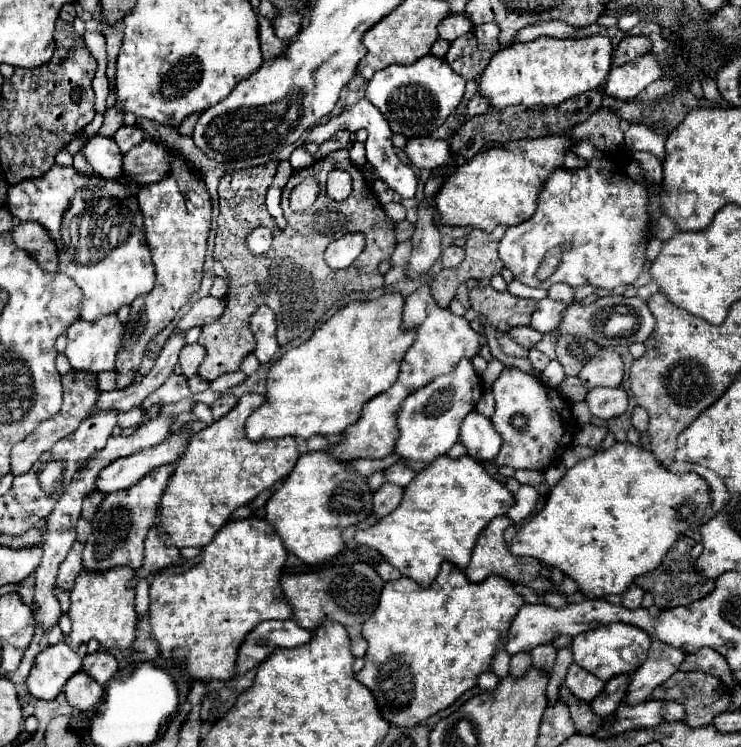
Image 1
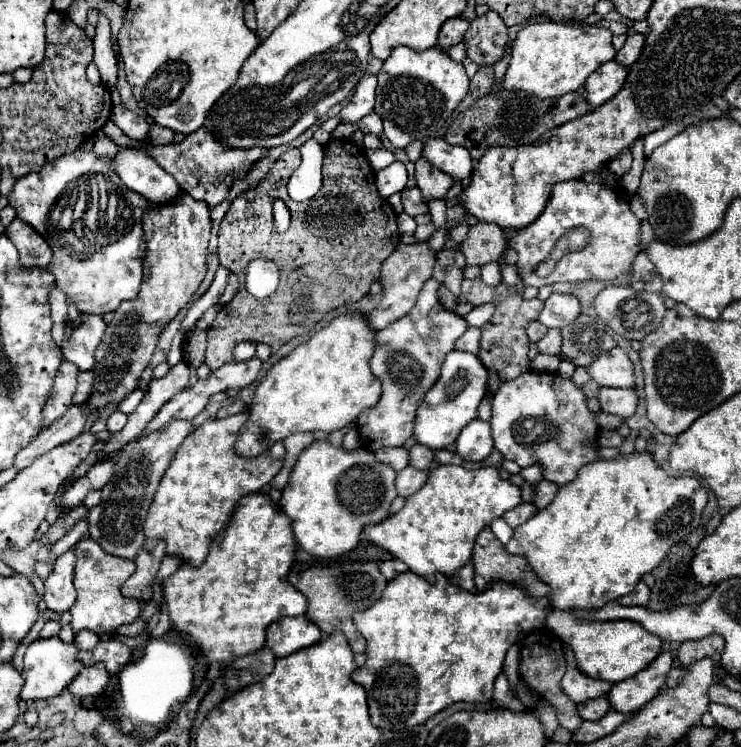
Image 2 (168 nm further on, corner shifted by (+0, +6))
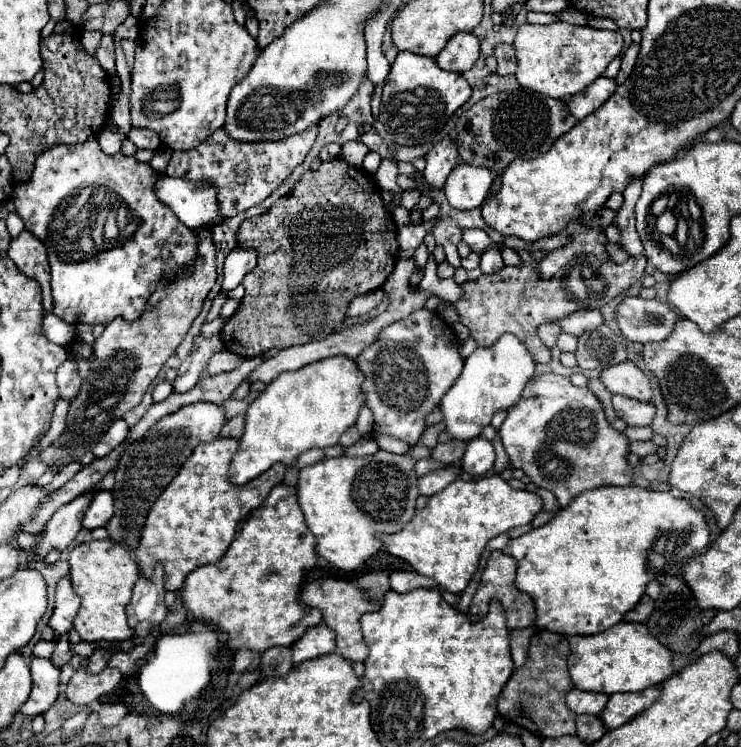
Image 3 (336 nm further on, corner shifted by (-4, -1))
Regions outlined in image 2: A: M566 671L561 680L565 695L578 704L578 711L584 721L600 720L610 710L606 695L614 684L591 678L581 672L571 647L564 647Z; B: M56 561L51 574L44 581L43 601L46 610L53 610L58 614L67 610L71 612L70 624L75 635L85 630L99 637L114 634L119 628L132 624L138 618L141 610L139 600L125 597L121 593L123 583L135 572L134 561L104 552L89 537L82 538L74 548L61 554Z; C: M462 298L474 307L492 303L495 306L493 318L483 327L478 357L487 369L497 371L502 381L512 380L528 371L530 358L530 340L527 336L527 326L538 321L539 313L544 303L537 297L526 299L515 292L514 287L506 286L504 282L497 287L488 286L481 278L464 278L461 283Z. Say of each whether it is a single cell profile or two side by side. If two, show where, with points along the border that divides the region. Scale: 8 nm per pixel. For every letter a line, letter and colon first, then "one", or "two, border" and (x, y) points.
A: two, border (605, 696), (600, 695), (585, 699), (578, 705)
B: two, border (74, 547), (73, 586), (76, 596), (69, 610)
C: one

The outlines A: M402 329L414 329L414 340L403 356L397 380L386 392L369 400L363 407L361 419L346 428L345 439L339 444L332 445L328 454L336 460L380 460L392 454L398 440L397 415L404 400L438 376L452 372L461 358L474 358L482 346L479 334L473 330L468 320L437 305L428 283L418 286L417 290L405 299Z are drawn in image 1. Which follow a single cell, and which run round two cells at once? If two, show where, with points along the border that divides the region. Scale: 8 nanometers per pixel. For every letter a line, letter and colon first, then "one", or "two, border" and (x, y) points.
A: one

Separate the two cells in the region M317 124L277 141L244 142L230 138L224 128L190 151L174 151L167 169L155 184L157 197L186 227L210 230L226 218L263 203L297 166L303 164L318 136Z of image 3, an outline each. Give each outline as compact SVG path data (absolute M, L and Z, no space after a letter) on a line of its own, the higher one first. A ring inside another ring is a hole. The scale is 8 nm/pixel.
M317 124L306 127L302 133L277 141L244 142L230 138L224 128L217 129L208 139L190 151L174 151L164 174L186 181L210 181L217 189L218 205L226 218L263 203L297 166L303 164L318 136Z
M162 174L155 191L161 202L189 229L210 230L226 220L218 205L217 189L210 181L186 181Z

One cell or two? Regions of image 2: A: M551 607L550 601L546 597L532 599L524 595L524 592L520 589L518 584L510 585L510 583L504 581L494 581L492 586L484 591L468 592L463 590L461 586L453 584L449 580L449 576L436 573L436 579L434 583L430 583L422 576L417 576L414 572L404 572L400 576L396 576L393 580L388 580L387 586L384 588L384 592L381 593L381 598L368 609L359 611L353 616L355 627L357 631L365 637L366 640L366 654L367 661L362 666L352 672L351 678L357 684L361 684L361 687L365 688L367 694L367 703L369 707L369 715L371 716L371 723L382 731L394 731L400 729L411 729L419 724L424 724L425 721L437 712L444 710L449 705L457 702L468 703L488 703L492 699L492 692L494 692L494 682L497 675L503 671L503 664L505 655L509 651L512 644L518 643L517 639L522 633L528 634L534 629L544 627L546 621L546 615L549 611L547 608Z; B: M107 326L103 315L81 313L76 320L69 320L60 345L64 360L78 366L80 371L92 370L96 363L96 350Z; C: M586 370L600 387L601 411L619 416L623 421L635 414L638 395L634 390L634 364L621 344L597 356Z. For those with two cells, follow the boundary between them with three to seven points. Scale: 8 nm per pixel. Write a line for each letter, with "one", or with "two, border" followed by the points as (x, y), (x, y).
A: one
B: one
C: two, border (600, 387), (617, 387), (633, 387)

